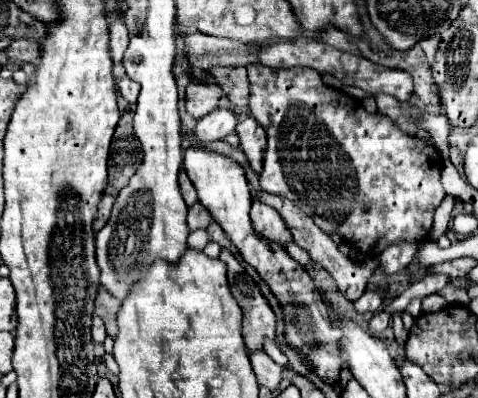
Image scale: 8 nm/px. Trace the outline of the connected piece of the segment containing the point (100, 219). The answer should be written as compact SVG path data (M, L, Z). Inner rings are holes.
M103 195L101 201L99 201L99 215L97 215L97 221L95 221L95 231L103 229L103 225L107 223L109 215L111 215L111 207L113 207L113 197L111 195Z

